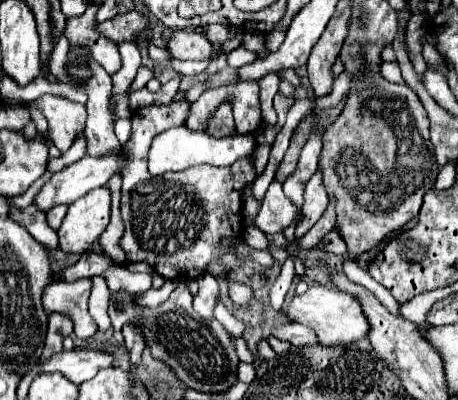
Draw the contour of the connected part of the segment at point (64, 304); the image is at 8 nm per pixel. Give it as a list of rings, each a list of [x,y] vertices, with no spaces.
[[[80,278],[76,282],[52,282],[44,288],[42,306],[46,314],[64,314],[74,322],[74,336],[80,340],[90,340],[98,326],[88,314],[92,280]]]

